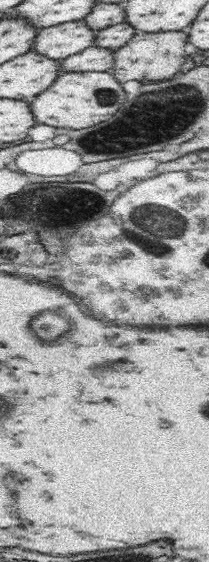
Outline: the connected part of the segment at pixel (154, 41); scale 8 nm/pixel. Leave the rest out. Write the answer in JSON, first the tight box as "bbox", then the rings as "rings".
{"bbox":[112,30,189,84],"rings":[[[185,30],[168,31],[138,31],[138,33],[126,45],[115,51],[115,66],[112,71],[116,80],[122,84],[131,80],[138,80],[143,72],[147,72],[152,81],[170,80],[176,75],[182,65],[186,63],[186,51],[184,45],[189,41],[189,32]]]}

